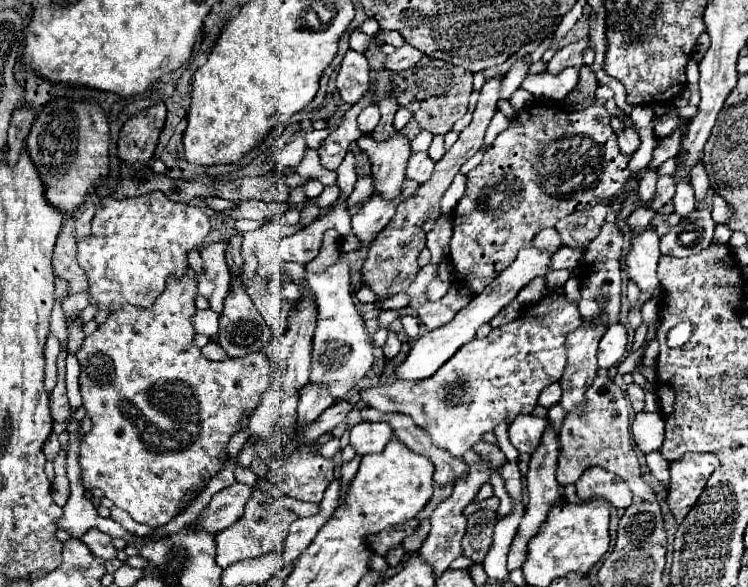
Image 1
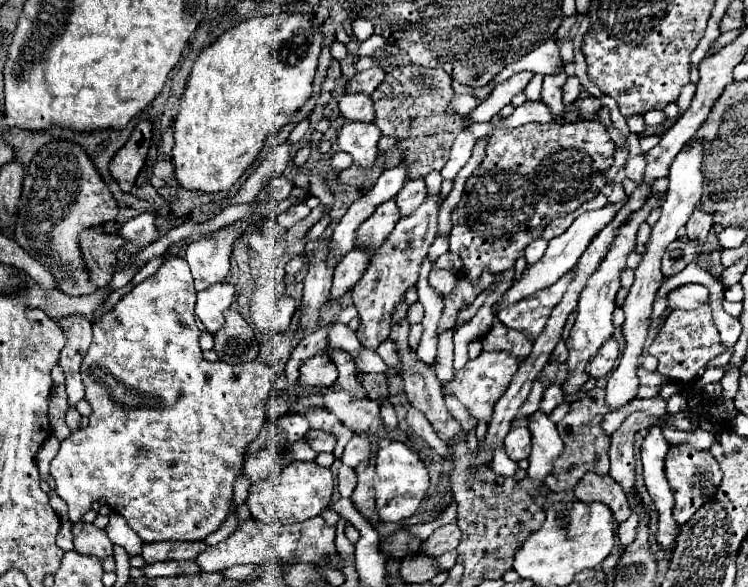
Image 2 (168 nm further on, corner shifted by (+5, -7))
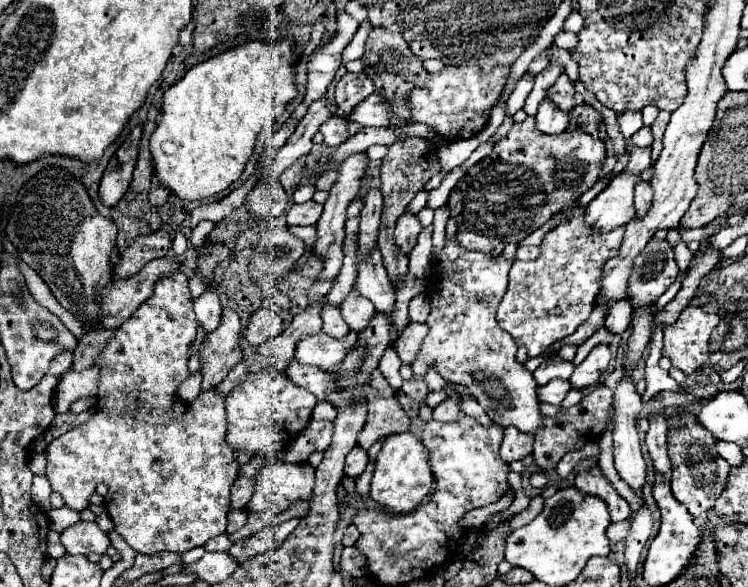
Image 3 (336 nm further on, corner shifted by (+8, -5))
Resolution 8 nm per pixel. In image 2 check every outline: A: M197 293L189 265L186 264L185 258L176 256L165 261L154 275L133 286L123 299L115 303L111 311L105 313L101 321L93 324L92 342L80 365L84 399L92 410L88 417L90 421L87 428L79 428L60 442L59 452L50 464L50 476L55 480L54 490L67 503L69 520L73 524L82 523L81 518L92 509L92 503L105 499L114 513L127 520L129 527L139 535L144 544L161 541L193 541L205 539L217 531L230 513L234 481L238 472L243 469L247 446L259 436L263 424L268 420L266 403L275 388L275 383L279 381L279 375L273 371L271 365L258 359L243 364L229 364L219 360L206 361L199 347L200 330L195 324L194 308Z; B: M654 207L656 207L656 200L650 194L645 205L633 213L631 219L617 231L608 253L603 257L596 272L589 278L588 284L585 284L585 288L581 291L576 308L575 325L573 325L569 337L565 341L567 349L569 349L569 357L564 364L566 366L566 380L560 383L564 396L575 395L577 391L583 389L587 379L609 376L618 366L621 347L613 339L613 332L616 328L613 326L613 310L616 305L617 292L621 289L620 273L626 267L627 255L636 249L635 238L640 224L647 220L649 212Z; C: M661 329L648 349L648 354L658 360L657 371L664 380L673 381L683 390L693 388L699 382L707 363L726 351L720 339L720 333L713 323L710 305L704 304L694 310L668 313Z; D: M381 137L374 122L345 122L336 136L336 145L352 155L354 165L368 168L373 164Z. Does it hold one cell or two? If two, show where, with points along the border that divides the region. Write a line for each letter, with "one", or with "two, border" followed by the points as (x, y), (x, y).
A: one
B: two, border (612, 336), (592, 356), (587, 367), (590, 376)
C: one
D: one

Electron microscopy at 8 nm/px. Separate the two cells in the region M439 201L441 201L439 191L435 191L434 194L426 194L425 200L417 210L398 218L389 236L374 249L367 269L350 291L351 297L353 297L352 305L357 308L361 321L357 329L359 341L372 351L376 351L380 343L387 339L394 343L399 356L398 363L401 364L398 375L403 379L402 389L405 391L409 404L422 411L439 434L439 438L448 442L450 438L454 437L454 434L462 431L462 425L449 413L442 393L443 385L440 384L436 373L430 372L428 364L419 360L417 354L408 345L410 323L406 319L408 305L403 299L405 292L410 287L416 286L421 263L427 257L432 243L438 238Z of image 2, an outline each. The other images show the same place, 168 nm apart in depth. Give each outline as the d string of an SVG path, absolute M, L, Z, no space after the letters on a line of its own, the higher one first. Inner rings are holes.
M439 191L426 194L425 200L417 210L398 218L389 236L374 249L361 279L350 289L353 297L352 305L357 308L361 321L357 336L361 344L369 350L376 351L380 343L388 339L396 305L403 300L405 292L410 287L416 286L419 280L421 263L427 257L432 243L438 238L439 201L441 201Z
M403 299L399 301L399 304L396 305L393 312L388 335L388 339L394 343L395 349L397 349L397 355L399 356L398 363L400 363L401 366L399 367L398 375L403 379L402 389L405 391L409 404L415 407L415 409L422 411L425 418L433 425L437 434L439 434L439 438L448 442L450 438L454 437L454 434L458 434L462 431L462 425L449 413L444 394L442 393L443 385L440 384L440 379L437 378L436 373L430 372L428 364L419 360L417 354L415 354L414 350L411 350L411 347L408 345L410 323L408 323L406 319L407 312L408 305Z

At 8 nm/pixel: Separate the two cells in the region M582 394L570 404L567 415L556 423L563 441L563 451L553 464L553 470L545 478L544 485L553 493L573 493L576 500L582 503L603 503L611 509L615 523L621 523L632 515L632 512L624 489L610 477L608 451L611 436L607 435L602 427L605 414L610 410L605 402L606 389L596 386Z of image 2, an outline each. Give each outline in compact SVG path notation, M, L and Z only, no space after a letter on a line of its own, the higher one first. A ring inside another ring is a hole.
M596 386L591 391L582 394L579 399L570 404L567 415L559 423L556 423L559 436L563 441L563 451L544 482L548 490L553 493L573 493L577 482L588 472L605 478L610 476L608 451L611 436L607 435L602 427L605 414L610 410L605 402L606 389Z
M585 473L584 477L577 482L573 495L582 503L605 504L611 509L615 523L621 523L632 515L624 489L610 476L605 478L596 473Z

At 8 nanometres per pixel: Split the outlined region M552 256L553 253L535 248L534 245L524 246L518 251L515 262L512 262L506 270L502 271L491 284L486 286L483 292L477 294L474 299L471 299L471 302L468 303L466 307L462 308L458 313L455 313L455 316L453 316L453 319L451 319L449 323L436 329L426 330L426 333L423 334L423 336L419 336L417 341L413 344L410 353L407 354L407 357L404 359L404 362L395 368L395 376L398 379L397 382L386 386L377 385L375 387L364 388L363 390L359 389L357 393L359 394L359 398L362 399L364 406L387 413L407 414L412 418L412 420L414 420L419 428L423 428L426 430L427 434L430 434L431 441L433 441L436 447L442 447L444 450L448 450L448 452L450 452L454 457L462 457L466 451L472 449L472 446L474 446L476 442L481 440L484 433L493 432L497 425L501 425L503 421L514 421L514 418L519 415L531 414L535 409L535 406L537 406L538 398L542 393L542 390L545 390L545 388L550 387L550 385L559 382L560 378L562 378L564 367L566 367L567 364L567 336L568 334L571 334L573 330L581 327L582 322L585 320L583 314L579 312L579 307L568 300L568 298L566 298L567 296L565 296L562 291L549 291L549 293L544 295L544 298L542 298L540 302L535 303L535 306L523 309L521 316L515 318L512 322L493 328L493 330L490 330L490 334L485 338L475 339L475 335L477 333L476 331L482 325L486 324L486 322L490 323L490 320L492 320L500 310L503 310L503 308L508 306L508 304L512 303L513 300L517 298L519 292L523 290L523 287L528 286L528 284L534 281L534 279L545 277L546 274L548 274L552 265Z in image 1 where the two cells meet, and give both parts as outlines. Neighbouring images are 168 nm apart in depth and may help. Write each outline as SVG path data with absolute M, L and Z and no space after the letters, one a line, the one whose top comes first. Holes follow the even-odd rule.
M534 245L524 246L518 251L515 262L512 262L506 270L486 286L485 290L477 294L474 299L458 313L446 325L436 329L426 330L423 336L419 336L407 354L404 362L395 368L395 376L398 381L422 381L424 378L433 377L442 365L450 361L450 358L464 346L475 339L476 331L486 322L503 310L508 304L517 298L523 287L538 277L545 277L551 269L553 253L535 248Z
M549 291L535 306L523 309L521 316L512 322L493 328L485 338L472 339L464 344L433 377L359 389L359 398L366 407L387 413L407 414L419 428L430 434L436 447L448 450L454 457L462 457L481 440L484 433L493 432L503 421L514 421L519 415L531 414L542 390L562 378L567 364L567 336L581 327L585 320L579 307L566 297L562 291Z

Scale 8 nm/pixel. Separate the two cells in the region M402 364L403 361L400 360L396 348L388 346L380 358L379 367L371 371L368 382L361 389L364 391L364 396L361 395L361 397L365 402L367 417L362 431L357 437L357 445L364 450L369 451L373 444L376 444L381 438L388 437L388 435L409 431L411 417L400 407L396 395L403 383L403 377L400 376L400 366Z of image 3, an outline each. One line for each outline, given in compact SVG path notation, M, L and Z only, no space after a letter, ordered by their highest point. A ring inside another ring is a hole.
M391 346L385 349L379 361L378 369L382 373L383 380L386 380L395 392L401 389L403 383L403 377L400 376L402 364L403 361L400 360L396 348Z
M373 369L364 391L367 417L362 431L357 437L357 445L369 451L381 438L397 433L406 433L411 425L411 417L398 403L397 393L383 380L379 369Z

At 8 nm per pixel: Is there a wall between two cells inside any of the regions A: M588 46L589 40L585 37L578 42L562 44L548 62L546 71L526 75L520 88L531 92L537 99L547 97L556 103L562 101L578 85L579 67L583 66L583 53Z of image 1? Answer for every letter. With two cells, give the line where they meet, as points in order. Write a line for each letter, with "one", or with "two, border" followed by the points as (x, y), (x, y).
A: two, border (578, 67), (566, 66), (555, 74), (546, 71)

